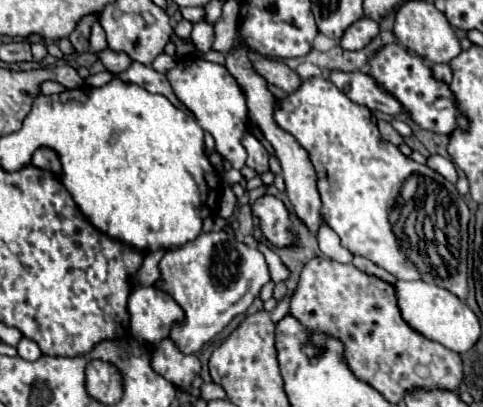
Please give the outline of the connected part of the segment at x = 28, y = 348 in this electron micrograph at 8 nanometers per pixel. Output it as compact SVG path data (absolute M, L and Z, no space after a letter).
M22 338L16 350L18 350L18 354L20 354L24 360L36 360L36 358L40 358L40 354L42 354L40 348L38 348L38 344L32 342L32 340L28 340L28 338Z

